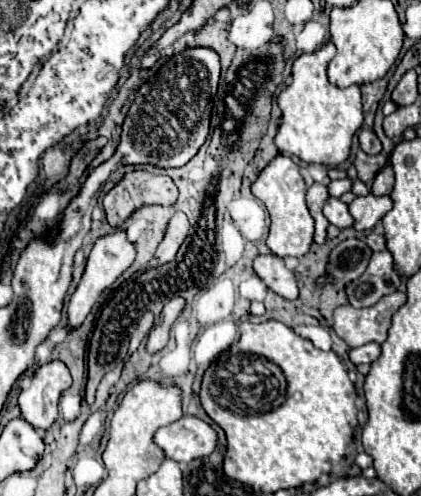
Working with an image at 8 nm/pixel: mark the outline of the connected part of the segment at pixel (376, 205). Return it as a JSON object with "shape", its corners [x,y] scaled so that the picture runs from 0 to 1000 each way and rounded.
{"shape":[[[869,393],[869,397],[846,397],[831,409],[831,433],[841,438],[841,462],[846,466],[874,466],[884,462],[931,417],[931,405],[922,393],[912,397],[888,397],[888,393]]]}

